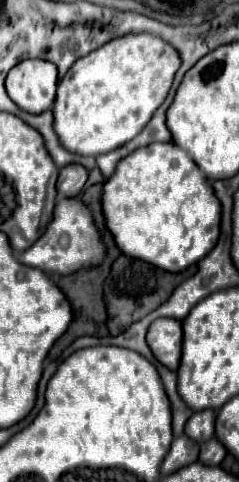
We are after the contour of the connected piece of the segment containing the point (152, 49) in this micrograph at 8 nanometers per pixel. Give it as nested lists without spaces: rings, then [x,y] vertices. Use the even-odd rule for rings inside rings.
[[[125,34],[123,38],[115,38],[95,52],[79,58],[71,70],[65,74],[65,78],[59,82],[57,98],[53,104],[55,114],[55,132],[59,134],[61,144],[77,152],[81,156],[97,156],[105,154],[109,150],[115,150],[129,140],[133,140],[145,124],[151,120],[155,110],[163,104],[167,98],[175,72],[181,66],[181,56],[177,48],[167,44],[163,38],[155,34]]]

